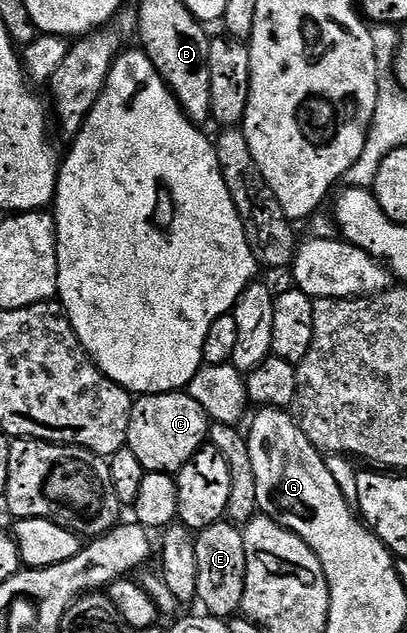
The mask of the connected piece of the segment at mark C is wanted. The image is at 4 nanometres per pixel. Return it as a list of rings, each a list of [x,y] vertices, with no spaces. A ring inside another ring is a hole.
[[[186,391],[161,392],[158,394],[143,394],[134,401],[131,413],[131,435],[129,450],[139,459],[144,473],[165,472],[178,473],[193,457],[208,443],[209,417],[205,409],[198,404],[196,397]]]

